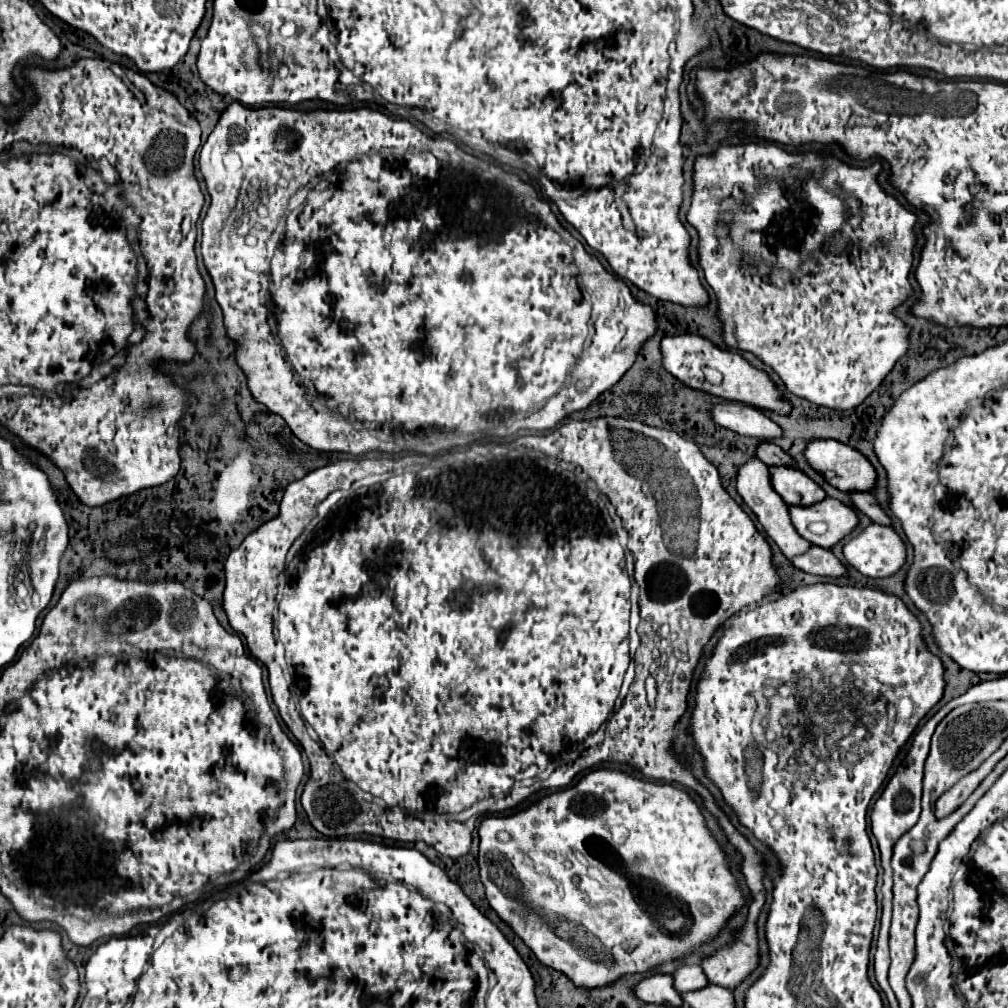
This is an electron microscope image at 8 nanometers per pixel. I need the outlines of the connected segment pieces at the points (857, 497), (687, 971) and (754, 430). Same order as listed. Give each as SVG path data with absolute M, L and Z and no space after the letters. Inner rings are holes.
M851 492L851 498L853 498L853 504L863 514L867 514L873 522L883 524L883 526L891 526L891 518L885 514L885 510L881 508L881 504L875 500L873 494L867 494L867 492Z
M681 966L673 974L673 980L675 980L675 988L679 992L693 992L699 988L707 988L711 984L707 980L707 976L703 974L701 966Z
M717 404L711 408L711 418L727 430L761 440L775 440L783 432L769 416L745 404Z

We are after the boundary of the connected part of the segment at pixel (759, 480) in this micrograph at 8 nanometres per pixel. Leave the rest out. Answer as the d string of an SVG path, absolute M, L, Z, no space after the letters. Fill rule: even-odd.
M753 458L749 462L745 462L739 468L737 474L737 492L741 494L741 498L745 500L745 504L753 510L753 514L759 518L763 530L775 540L775 544L781 548L781 552L791 560L803 552L807 552L807 548L811 548L811 542L803 540L799 536L799 532L795 532L793 524L791 524L791 516L787 512L787 504L783 502L783 498L775 492L775 488L771 488L771 472L769 466L763 464L759 458Z

